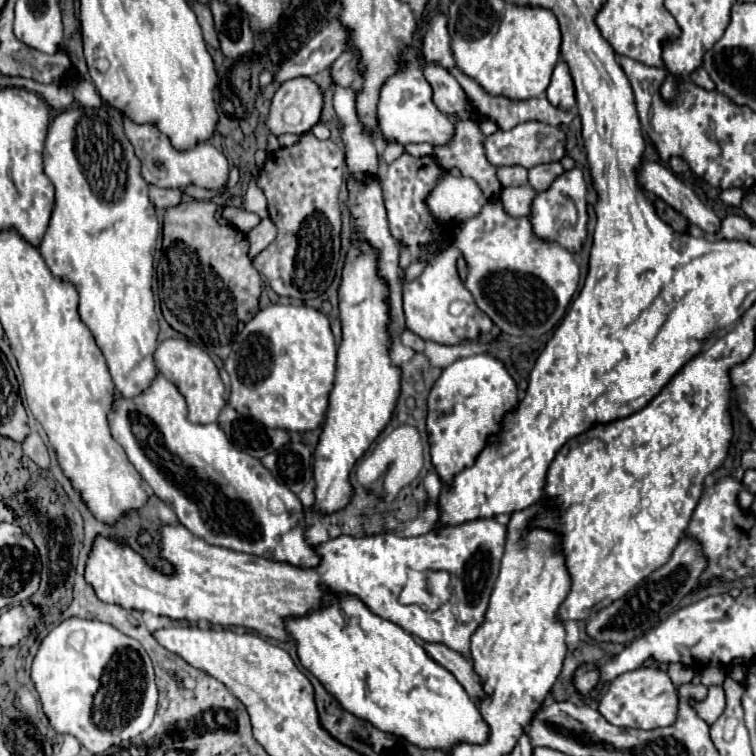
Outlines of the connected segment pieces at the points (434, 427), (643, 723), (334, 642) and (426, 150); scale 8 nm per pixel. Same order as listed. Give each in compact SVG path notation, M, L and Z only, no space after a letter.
M474 354L452 362L448 368L442 370L440 378L434 382L430 396L428 396L428 442L430 442L430 456L432 466L438 472L444 486L450 486L454 476L464 468L472 466L478 454L488 444L490 436L496 436L502 430L504 414L514 412L518 408L518 390L512 376L506 372L504 364L490 354Z
M642 666L638 670L620 674L616 680L612 680L608 692L598 702L598 712L610 724L626 726L626 728L652 730L652 728L670 726L678 716L678 692L664 670Z
M324 596L318 612L304 618L286 618L286 628L298 644L298 658L302 666L312 672L322 686L346 708L350 714L374 724L382 732L402 736L418 748L452 750L456 744L484 744L490 736L490 726L482 720L478 704L468 696L462 684L438 662L434 662L424 646L406 630L390 620L372 614L354 596Z
M408 144L406 146L406 152L412 154L412 156L416 156L416 158L428 156L428 154L432 154L432 150L434 150L432 144Z

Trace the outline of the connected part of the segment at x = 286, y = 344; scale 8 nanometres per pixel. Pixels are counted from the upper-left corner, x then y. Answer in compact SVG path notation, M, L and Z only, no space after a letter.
M270 304L244 326L226 360L232 380L228 404L268 428L308 432L324 420L334 370L336 342L328 318L310 306Z

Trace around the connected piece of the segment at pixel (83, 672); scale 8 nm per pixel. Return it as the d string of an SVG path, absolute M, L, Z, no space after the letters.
M68 618L58 624L40 644L32 662L32 680L42 700L44 714L58 734L74 736L88 752L98 754L142 734L156 714L158 688L154 668L142 644L100 620Z

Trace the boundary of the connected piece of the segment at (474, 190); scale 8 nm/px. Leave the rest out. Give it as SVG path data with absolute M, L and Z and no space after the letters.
M446 174L428 198L430 212L438 222L462 222L480 212L486 204L482 190L470 178L454 178Z

